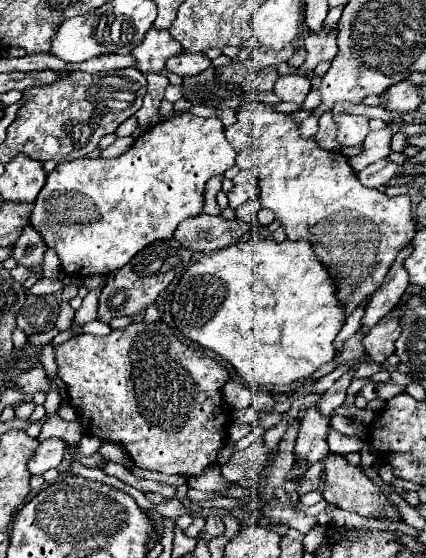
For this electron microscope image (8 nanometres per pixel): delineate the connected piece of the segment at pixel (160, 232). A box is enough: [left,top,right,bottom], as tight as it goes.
[32,112,236,278]

